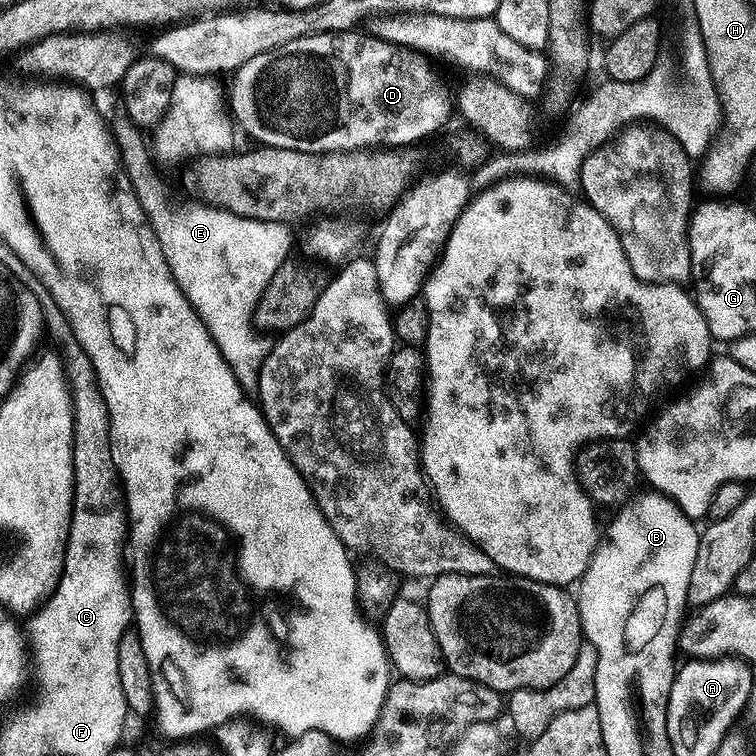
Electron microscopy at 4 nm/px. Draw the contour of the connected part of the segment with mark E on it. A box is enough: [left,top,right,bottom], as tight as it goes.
[128,152,292,389]

